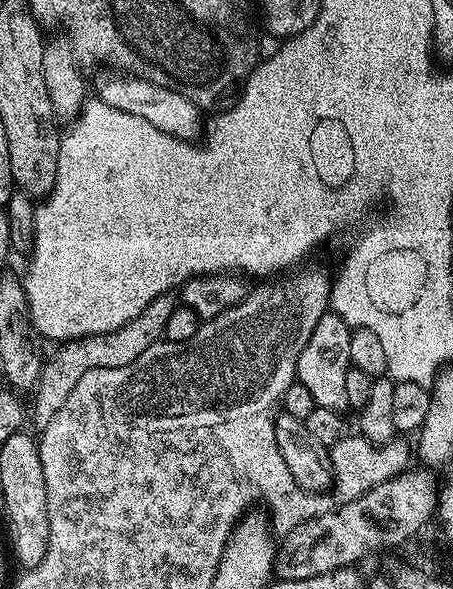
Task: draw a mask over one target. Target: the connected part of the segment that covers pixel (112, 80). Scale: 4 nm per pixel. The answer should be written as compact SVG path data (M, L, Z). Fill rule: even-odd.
M102 68L98 79L92 84L92 90L96 93L97 101L108 104L120 112L128 112L132 116L140 116L140 120L148 120L152 128L160 128L173 138L184 138L194 140L203 133L204 114L199 110L188 96L180 96L180 92L172 92L172 88L160 88L160 84L152 84L143 78L135 78L132 74L115 72L110 68ZM203 118L203 122L202 122Z

